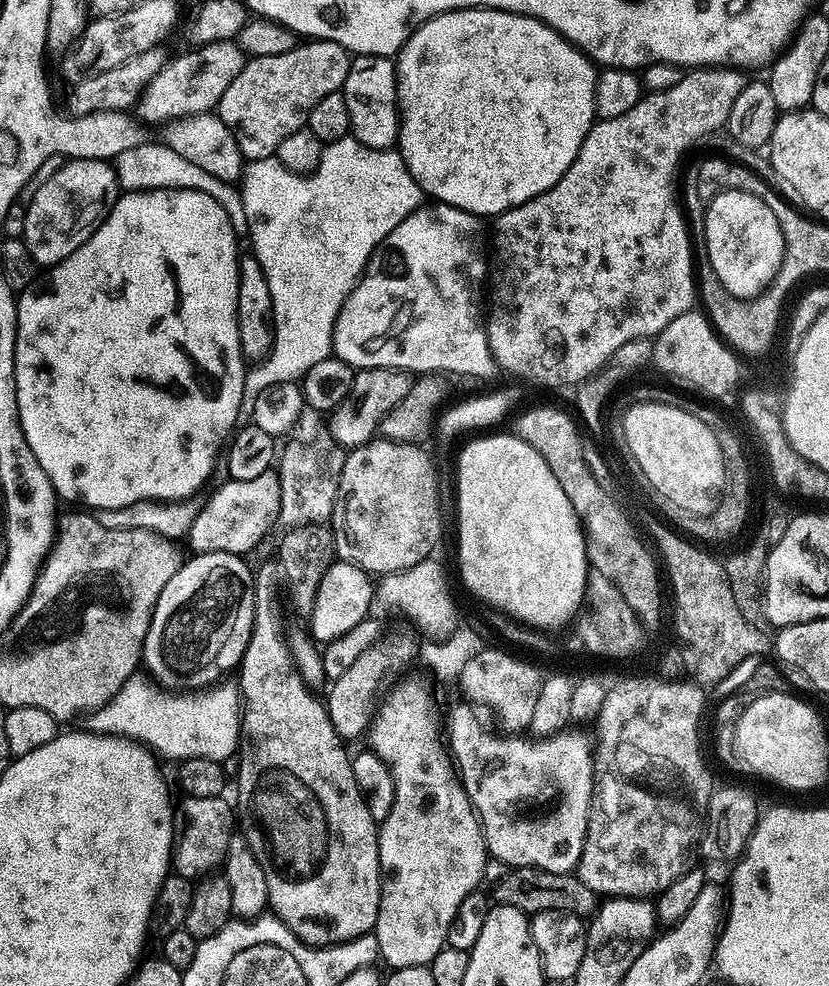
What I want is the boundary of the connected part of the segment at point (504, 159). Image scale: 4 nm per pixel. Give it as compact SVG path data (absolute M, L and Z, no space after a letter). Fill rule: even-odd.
M457 8L455 12L443 12L420 25L394 60L396 66L396 102L400 118L398 151L406 162L406 170L418 182L425 197L441 204L449 204L458 210L472 212L481 218L495 218L500 213L533 200L538 194L550 190L566 174L570 162L578 154L586 134L597 119L594 106L597 69L576 45L557 34L549 24L543 24L532 16L520 12L503 12L501 8Z

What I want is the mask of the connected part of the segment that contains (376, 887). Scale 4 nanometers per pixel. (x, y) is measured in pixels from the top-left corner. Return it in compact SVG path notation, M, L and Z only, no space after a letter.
M275 567L273 568L264 568L261 572L255 573L256 617L250 634L250 642L238 665L238 670L241 671L238 687L242 697L242 739L238 749L240 777L236 780L234 804L238 809L239 831L246 839L250 850L256 855L266 876L266 884L269 887L268 908L274 913L276 919L281 920L302 943L310 944L313 948L326 948L329 944L344 944L359 936L367 936L376 927L378 906L380 905L380 834L378 822L370 814L358 782L354 782L352 756L344 749L345 741L335 732L335 726L331 724L325 705L320 698L318 700L315 697L317 695L313 689L304 683L304 679L298 674L296 664L292 661L292 652L288 649L286 639L286 628L280 625L280 602L276 598L276 583L281 583L282 576Z

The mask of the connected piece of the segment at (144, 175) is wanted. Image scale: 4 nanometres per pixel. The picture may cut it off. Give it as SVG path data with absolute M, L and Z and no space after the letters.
M145 142L126 150L121 156L115 157L114 167L121 189L129 192L145 192L151 188L189 188L202 190L210 194L226 210L230 222L234 226L237 237L244 238L248 234L246 222L246 206L242 206L240 189L235 183L216 178L214 174L206 174L202 166L194 166L194 162L186 162L182 154L174 154L174 150L163 142Z

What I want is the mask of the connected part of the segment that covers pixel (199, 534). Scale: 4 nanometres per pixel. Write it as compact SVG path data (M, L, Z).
M269 470L258 474L258 478L246 478L245 480L225 479L225 484L203 501L200 513L194 519L193 526L189 529L186 540L192 543L192 552L229 552L235 556L248 554L251 548L260 544L260 539L267 534L280 518L280 478L275 471Z

